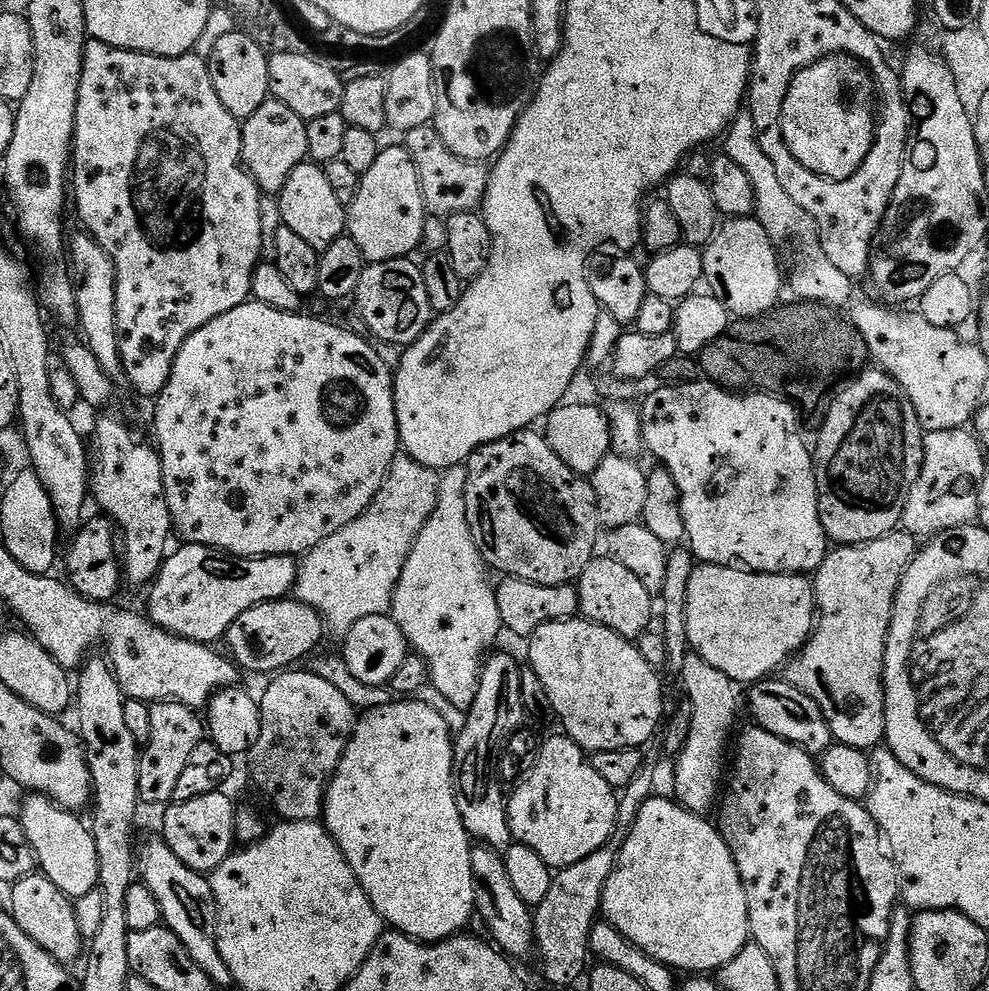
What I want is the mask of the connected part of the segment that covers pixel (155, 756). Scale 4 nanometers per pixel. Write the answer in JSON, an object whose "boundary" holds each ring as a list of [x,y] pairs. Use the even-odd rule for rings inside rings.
{"boundary":[[[162,700],[150,707],[150,738],[143,745],[138,766],[138,794],[141,805],[160,804],[167,806],[174,801],[174,790],[178,787],[182,769],[190,759],[194,746],[206,736],[206,724],[198,717],[197,709],[187,708],[173,700]]]}

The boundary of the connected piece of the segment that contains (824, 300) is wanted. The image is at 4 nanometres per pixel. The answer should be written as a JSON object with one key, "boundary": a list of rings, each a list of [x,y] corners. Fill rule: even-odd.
{"boundary":[[[744,110],[732,121],[732,125],[722,137],[723,155],[729,156],[734,162],[738,162],[740,169],[750,178],[750,186],[754,186],[756,195],[756,210],[754,219],[766,230],[766,234],[772,239],[773,245],[792,244],[796,251],[796,265],[792,268],[792,280],[790,276],[790,288],[797,301],[809,304],[826,304],[829,306],[841,306],[852,296],[853,277],[842,274],[820,245],[820,235],[816,232],[816,226],[809,220],[807,214],[802,211],[786,194],[782,182],[778,179],[778,173],[774,170],[770,158],[766,158],[766,153],[762,151],[762,146],[758,146],[758,133],[754,130],[754,118]]]}

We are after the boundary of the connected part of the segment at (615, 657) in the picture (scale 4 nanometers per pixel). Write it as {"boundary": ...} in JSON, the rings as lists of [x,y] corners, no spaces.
{"boundary":[[[573,618],[538,626],[527,644],[527,663],[534,674],[542,678],[542,686],[546,686],[546,694],[552,703],[551,711],[556,712],[560,719],[560,724],[564,727],[561,729],[585,753],[623,748],[643,749],[644,743],[655,732],[657,735],[666,716],[664,684],[660,681],[661,673],[652,668],[646,658],[642,658],[639,647],[633,641],[614,634],[614,630],[606,630],[606,626],[591,624],[583,618]]]}

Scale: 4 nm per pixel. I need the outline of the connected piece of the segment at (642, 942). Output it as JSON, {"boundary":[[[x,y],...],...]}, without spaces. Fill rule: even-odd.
{"boundary":[[[653,794],[649,797],[641,810],[638,811],[633,829],[630,830],[629,837],[626,838],[625,844],[620,850],[613,873],[610,874],[609,880],[604,884],[604,895],[601,898],[602,916],[607,924],[614,926],[614,930],[618,930],[618,934],[622,934],[627,938],[635,948],[650,954],[652,960],[658,961],[659,964],[667,964],[669,968],[679,970],[681,973],[683,973],[682,971],[688,972],[684,974],[715,973],[717,970],[724,968],[726,962],[730,962],[734,958],[734,954],[738,954],[750,942],[746,890],[742,878],[738,874],[738,866],[734,862],[732,851],[722,838],[719,827],[713,821],[711,824],[710,821],[703,819],[706,819],[703,815],[684,808],[675,799],[669,798],[667,800],[666,797],[659,796],[659,794]]]}

